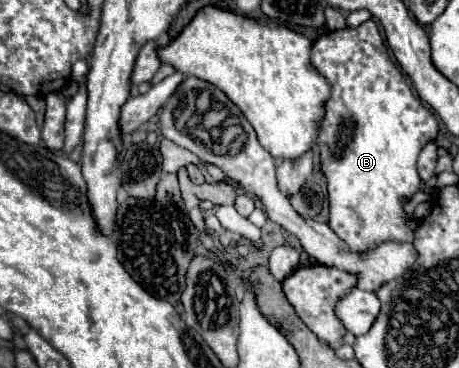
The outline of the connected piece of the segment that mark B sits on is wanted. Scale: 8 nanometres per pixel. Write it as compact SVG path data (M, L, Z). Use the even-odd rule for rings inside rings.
M366 21L362 23L360 27L352 29L352 27L346 27L346 29L340 29L340 31L332 31L332 33L326 33L322 35L314 47L312 47L312 65L316 67L316 71L328 81L328 85L332 87L332 93L330 93L330 99L326 101L324 105L324 117L318 121L318 139L316 139L316 147L320 151L320 163L324 163L324 177L328 181L328 203L330 203L330 213L328 213L328 225L330 229L350 247L350 251L354 253L364 253L364 251L370 251L370 249L376 249L380 243L386 243L386 241L396 241L396 243L408 243L414 239L414 231L418 227L418 223L414 219L410 219L404 211L404 203L410 201L410 197L420 189L422 185L422 179L416 171L416 159L418 159L418 153L420 149L426 145L426 141L434 139L436 133L438 133L438 121L434 117L434 113L430 109L424 107L424 103L412 93L410 85L406 83L406 79L402 77L402 71L390 61L388 57L388 51L384 47L384 41L380 37L380 31L378 31L378 25L374 21Z

